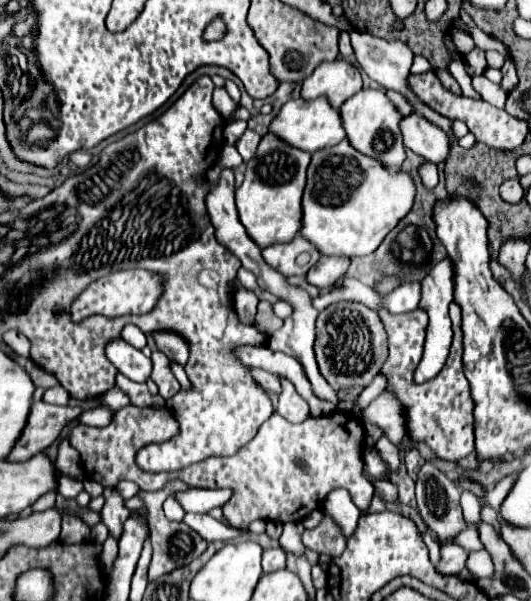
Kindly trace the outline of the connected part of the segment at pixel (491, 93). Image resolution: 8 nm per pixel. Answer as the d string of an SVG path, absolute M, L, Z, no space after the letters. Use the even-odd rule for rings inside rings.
M475 76L471 80L471 84L473 84L473 90L481 96L481 100L485 100L491 106L497 106L497 108L503 108L505 106L507 92L501 92L501 86L499 84L489 82L485 76Z

